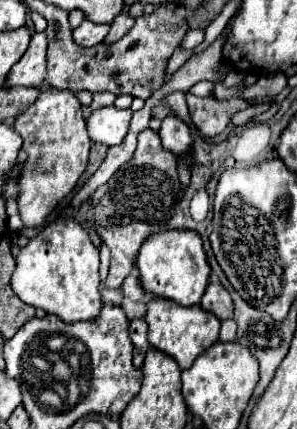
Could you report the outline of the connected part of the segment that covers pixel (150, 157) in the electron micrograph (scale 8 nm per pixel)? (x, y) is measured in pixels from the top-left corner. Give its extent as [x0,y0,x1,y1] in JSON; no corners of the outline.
[88,128,180,288]

